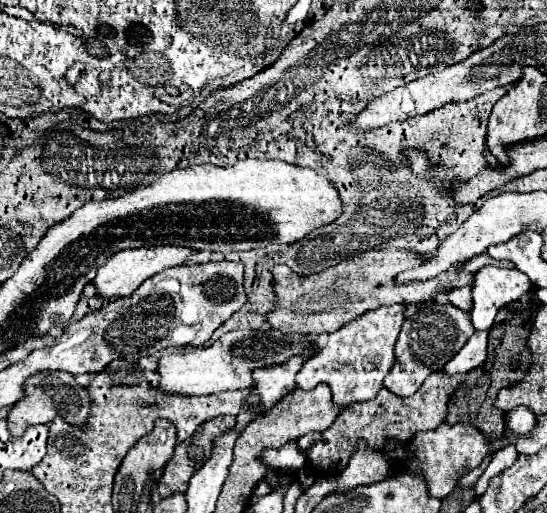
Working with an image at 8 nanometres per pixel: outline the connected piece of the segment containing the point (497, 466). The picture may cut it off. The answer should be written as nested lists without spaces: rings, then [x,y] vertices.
[[[508,445],[508,447],[504,447],[504,449],[500,449],[500,451],[492,457],[488,469],[486,469],[486,471],[482,473],[482,477],[478,479],[478,483],[476,483],[476,495],[482,495],[482,493],[486,491],[488,481],[490,481],[494,475],[498,475],[500,471],[504,471],[506,467],[510,467],[516,457],[518,457],[516,445]]]

